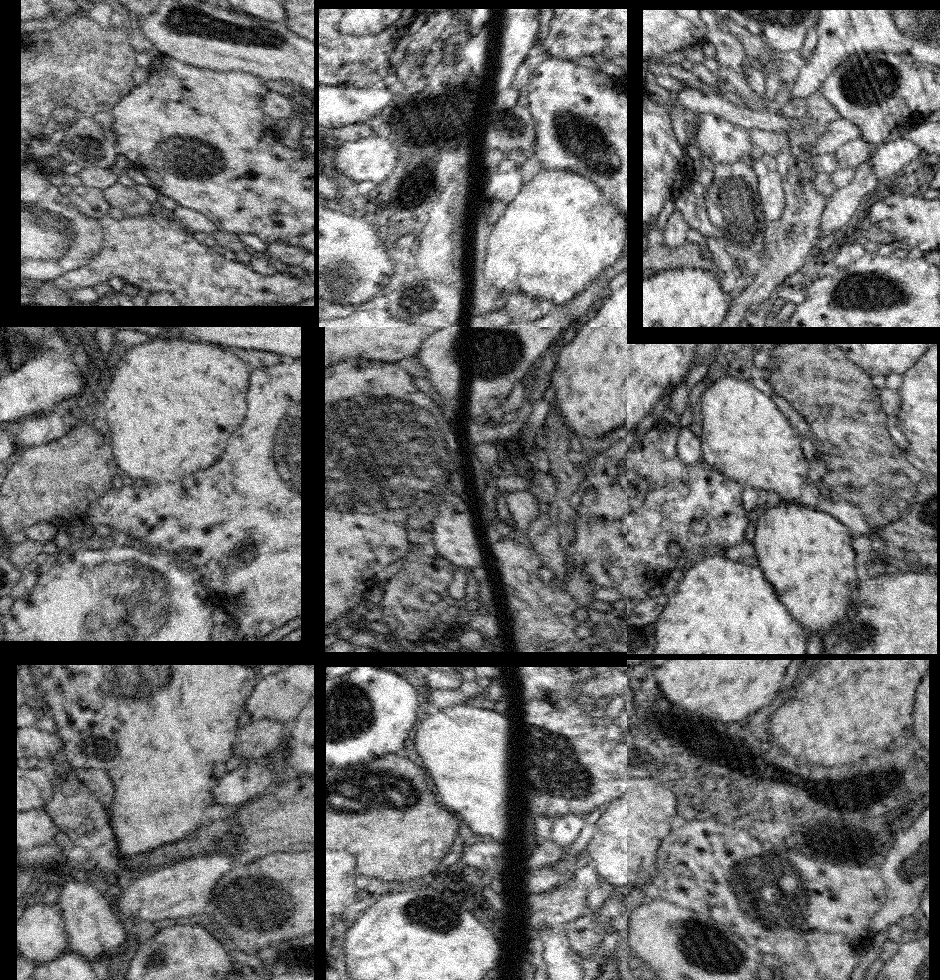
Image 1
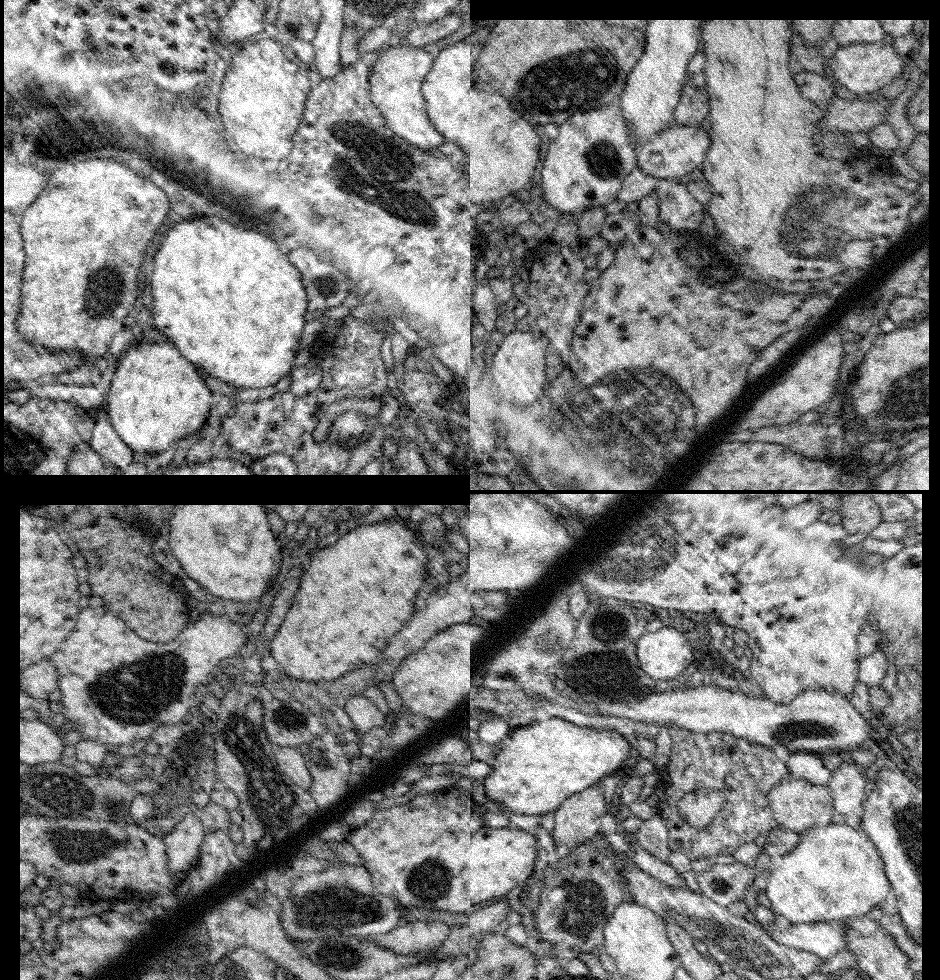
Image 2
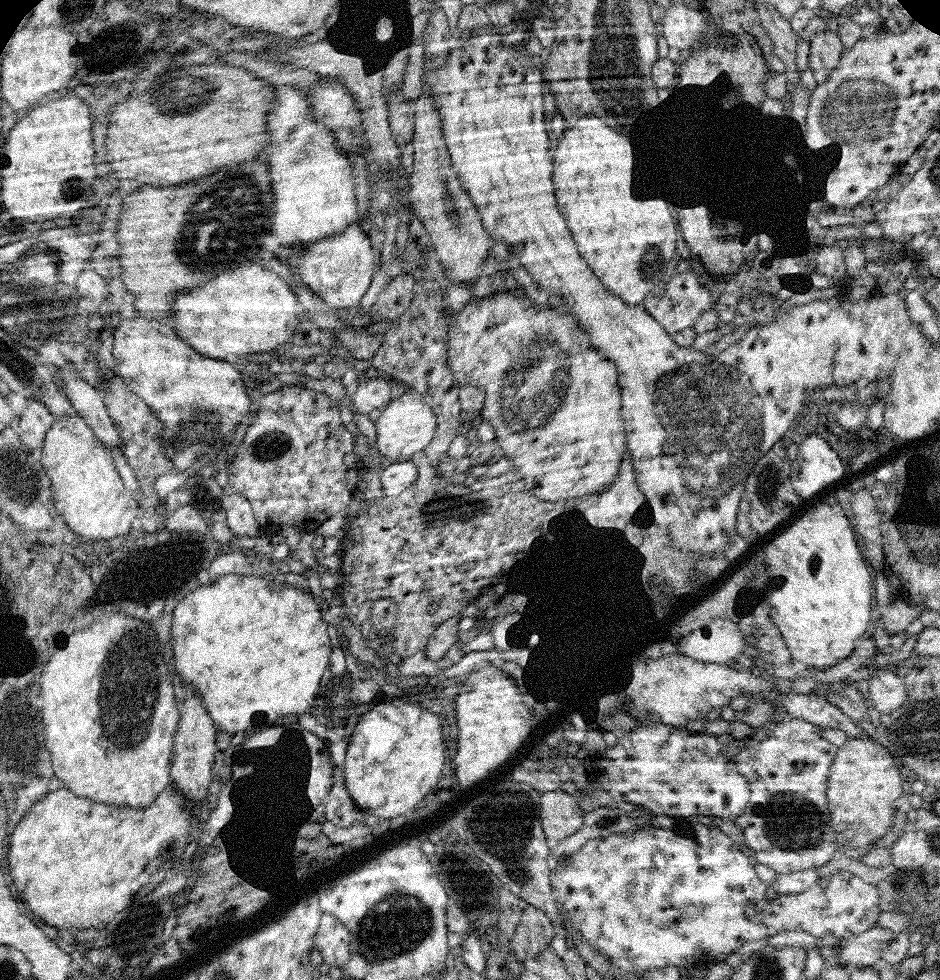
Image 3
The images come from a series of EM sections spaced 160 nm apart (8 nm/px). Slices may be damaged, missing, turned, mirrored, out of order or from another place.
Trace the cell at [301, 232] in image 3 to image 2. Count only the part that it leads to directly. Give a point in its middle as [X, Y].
[650, 91]

